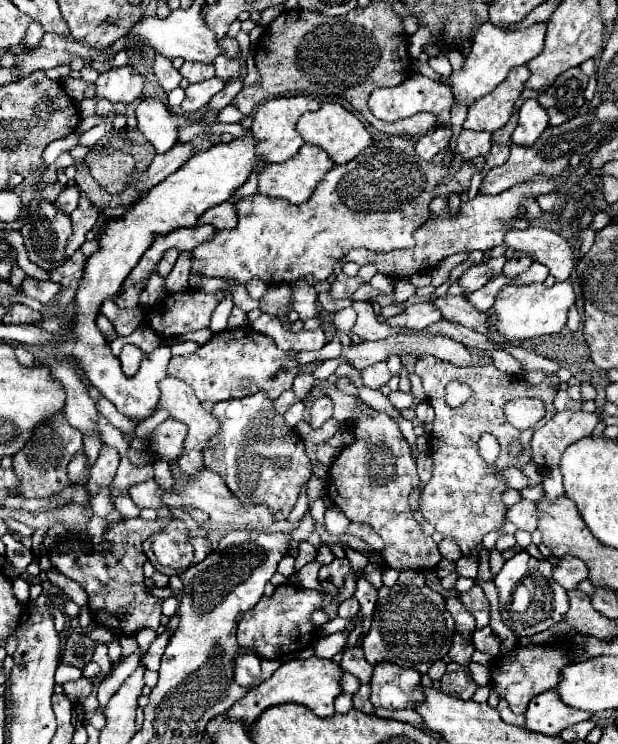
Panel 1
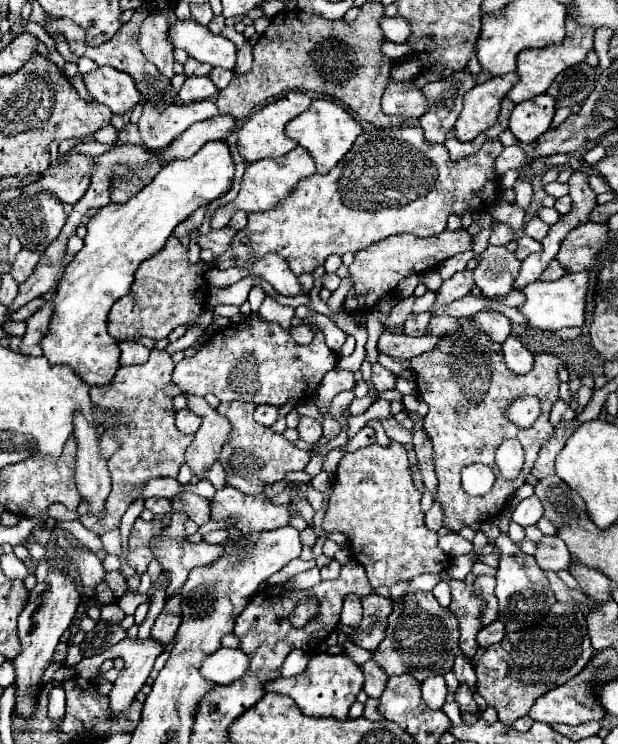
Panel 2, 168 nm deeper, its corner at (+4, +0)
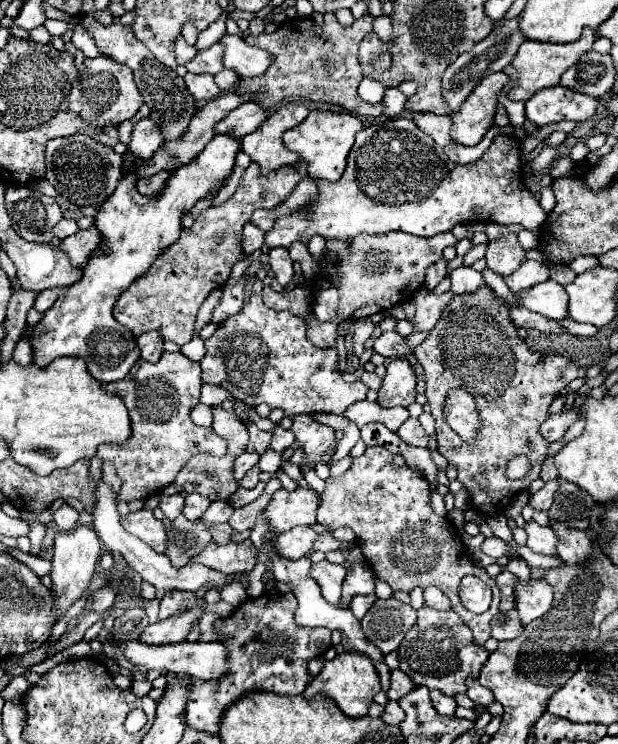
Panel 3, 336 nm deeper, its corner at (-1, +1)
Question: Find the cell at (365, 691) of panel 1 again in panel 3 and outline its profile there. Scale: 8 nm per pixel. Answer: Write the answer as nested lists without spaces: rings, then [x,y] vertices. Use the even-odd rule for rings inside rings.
[[[389,702],[389,704],[385,706],[385,712],[383,712],[381,718],[383,718],[387,724],[401,724],[403,718],[405,718],[405,712],[401,710],[401,706],[399,706],[397,702]]]

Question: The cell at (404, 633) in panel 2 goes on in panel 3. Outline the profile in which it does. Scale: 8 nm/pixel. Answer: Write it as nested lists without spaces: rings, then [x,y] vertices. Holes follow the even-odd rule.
[[[423,606],[419,610],[419,618],[415,628],[407,632],[403,644],[399,646],[399,662],[401,670],[413,678],[417,684],[427,686],[429,690],[439,690],[445,696],[457,696],[465,694],[467,686],[465,680],[479,678],[479,670],[489,658],[489,652],[483,646],[477,646],[473,642],[469,626],[463,624],[463,620],[453,612],[437,612],[429,606]]]

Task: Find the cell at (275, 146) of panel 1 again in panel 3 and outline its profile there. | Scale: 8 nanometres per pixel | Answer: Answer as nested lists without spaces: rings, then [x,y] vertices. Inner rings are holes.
[[[303,100],[289,102],[275,110],[255,132],[241,138],[241,150],[261,168],[261,174],[269,174],[281,166],[295,164],[299,156],[283,146],[283,132],[295,128],[307,118],[309,110]]]

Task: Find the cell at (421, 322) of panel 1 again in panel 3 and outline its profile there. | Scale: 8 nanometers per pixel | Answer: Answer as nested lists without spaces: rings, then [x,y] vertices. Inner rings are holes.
[[[547,280],[543,284],[537,284],[535,288],[521,292],[519,298],[519,306],[539,312],[547,318],[553,320],[565,320],[567,318],[567,292],[561,284],[557,284],[555,280]]]

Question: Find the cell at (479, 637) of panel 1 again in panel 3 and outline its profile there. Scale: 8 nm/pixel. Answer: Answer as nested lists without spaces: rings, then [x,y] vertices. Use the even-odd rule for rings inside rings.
[[[509,610],[509,612],[499,612],[493,620],[491,620],[491,636],[495,640],[515,640],[517,636],[523,634],[523,622],[519,620],[517,610]]]

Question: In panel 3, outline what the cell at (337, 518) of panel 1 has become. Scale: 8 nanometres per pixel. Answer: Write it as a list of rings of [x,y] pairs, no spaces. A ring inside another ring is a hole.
[[[283,460],[283,462],[281,462],[281,470],[283,470],[285,474],[289,474],[299,486],[307,486],[307,482],[305,482],[305,478],[303,478],[303,474],[301,474],[301,470],[299,470],[297,464],[293,464],[293,462],[289,462],[289,460]]]

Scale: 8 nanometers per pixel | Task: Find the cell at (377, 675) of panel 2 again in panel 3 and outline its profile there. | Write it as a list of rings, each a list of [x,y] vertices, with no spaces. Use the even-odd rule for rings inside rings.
[[[391,670],[391,690],[387,692],[387,696],[393,700],[393,702],[399,702],[399,698],[407,692],[411,692],[411,688],[419,688],[417,682],[413,682],[405,672],[401,670]]]

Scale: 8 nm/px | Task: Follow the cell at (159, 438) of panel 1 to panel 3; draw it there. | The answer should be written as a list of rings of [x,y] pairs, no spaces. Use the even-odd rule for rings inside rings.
[[[197,404],[197,408],[193,408],[191,412],[191,420],[199,426],[211,426],[213,422],[213,412],[211,412],[211,406],[205,406],[205,404]]]

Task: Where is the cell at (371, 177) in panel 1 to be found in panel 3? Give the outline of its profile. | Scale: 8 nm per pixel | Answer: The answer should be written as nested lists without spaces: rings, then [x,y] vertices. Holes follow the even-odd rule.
[[[391,118],[371,124],[357,134],[343,176],[337,182],[317,180],[319,200],[307,212],[275,220],[265,244],[269,248],[289,248],[297,240],[309,244],[313,234],[347,242],[361,232],[383,234],[389,230],[429,238],[467,222],[521,224],[537,230],[547,214],[523,182],[519,156],[521,140],[515,134],[499,134],[477,162],[455,164],[431,136],[419,132],[413,120]]]

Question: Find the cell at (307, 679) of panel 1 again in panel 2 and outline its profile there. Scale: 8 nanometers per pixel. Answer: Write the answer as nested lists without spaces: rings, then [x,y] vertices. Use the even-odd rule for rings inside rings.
[[[314,655],[308,661],[308,667],[304,673],[284,679],[278,677],[264,685],[266,693],[286,693],[296,701],[296,705],[302,709],[302,713],[310,717],[338,717],[346,719],[346,713],[350,705],[356,701],[358,691],[362,689],[364,675],[360,667],[350,661],[346,655]]]

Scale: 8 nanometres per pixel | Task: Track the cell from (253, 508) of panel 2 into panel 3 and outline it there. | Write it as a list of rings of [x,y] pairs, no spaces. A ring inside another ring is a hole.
[[[297,486],[295,490],[277,490],[269,506],[263,514],[269,520],[269,526],[281,534],[291,530],[293,526],[313,526],[317,524],[315,510],[319,504],[319,496],[311,488]]]

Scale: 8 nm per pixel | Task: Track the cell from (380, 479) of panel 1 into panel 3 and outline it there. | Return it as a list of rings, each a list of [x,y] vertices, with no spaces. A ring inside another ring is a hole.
[[[367,446],[359,458],[353,458],[353,466],[343,476],[327,478],[325,484],[317,508],[319,524],[331,530],[341,526],[351,528],[373,572],[389,582],[393,590],[409,594],[413,588],[437,586],[449,596],[451,608],[471,628],[475,644],[485,644],[491,638],[489,622],[499,612],[501,590],[469,554],[463,554],[465,548],[453,524],[437,516],[431,508],[429,482],[411,470],[401,454],[391,454],[383,446]],[[467,574],[481,578],[493,590],[493,606],[489,606],[487,614],[473,614],[463,608],[457,590],[461,578]]]

